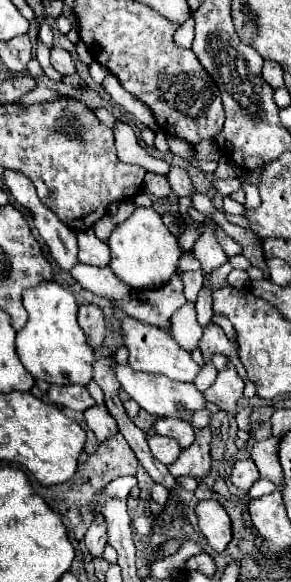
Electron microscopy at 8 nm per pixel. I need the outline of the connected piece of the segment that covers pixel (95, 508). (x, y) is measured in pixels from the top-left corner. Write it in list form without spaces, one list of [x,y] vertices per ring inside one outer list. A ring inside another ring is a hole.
[[[118,477],[112,479],[92,501],[90,501],[90,511],[94,517],[94,523],[104,523],[104,515],[102,515],[102,505],[108,499],[126,499],[130,489],[136,485],[136,477]]]

